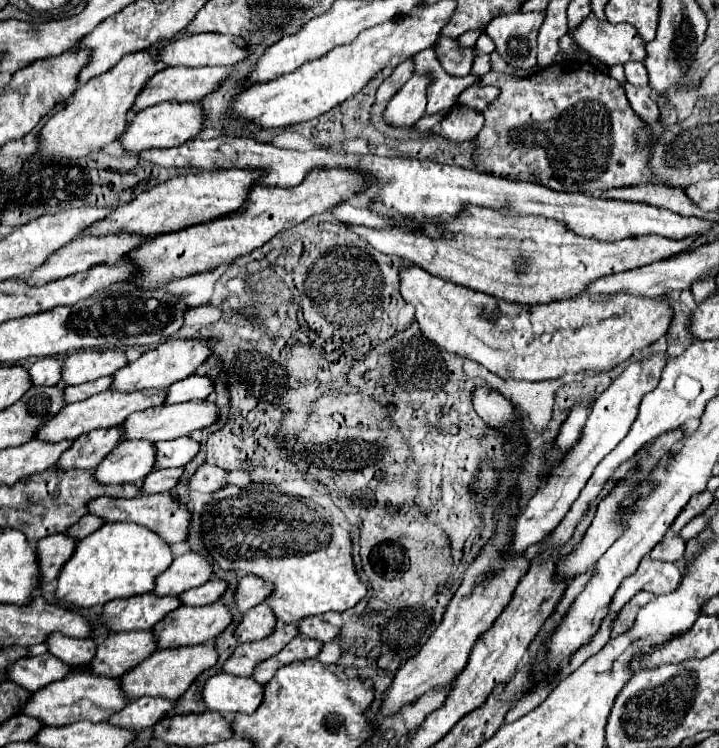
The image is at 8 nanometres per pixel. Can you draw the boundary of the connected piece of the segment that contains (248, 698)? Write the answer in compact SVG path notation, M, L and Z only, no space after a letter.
M217 673L209 677L201 691L201 701L207 709L229 713L253 713L263 699L263 685L251 677L235 677Z

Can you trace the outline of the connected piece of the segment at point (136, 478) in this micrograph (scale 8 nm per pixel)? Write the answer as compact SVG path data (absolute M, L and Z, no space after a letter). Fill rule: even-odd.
M123 441L99 467L93 469L93 479L103 485L141 485L141 479L155 465L155 447L149 441Z

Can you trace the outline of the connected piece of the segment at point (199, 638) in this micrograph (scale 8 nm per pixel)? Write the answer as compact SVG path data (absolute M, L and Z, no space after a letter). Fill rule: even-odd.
M219 601L205 605L205 607L177 607L165 619L151 629L157 639L157 649L175 649L175 647L183 647L183 645L207 643L207 641L215 639L231 623L229 609Z

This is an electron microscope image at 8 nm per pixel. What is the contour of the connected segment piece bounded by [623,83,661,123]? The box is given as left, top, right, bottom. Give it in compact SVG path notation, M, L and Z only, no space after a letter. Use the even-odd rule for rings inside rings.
M625 83L623 87L625 87L627 99L629 99L633 111L635 111L645 123L659 123L661 113L659 113L659 107L657 107L655 99L653 99L651 87L633 87L633 85L629 85L629 83Z

